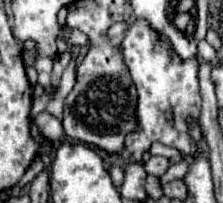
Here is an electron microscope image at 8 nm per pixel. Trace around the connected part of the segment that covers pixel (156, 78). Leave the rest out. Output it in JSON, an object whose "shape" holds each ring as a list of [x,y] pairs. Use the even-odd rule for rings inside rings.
{"shape":[[[136,20],[134,24],[128,26],[124,40],[122,40],[122,58],[124,64],[130,70],[132,82],[138,90],[138,104],[136,104],[136,130],[126,134],[124,140],[124,152],[126,160],[144,164],[148,150],[152,142],[162,142],[166,146],[178,148],[182,154],[192,156],[198,152],[198,146],[190,138],[190,120],[198,120],[200,110],[202,110],[202,100],[200,100],[200,88],[198,88],[198,60],[182,60],[168,36],[156,32],[148,20]],[[166,110],[174,110],[174,124],[166,122]]]}

